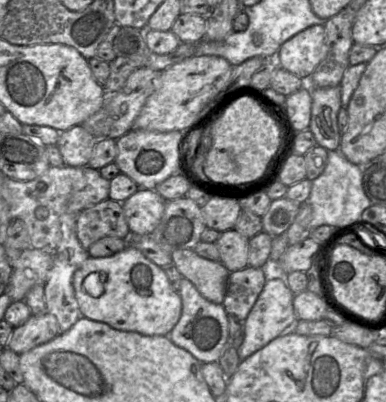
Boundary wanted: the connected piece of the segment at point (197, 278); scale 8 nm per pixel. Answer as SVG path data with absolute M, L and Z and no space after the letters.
M178 249L171 256L175 267L205 299L223 303L230 272L220 261L203 258L193 249Z

